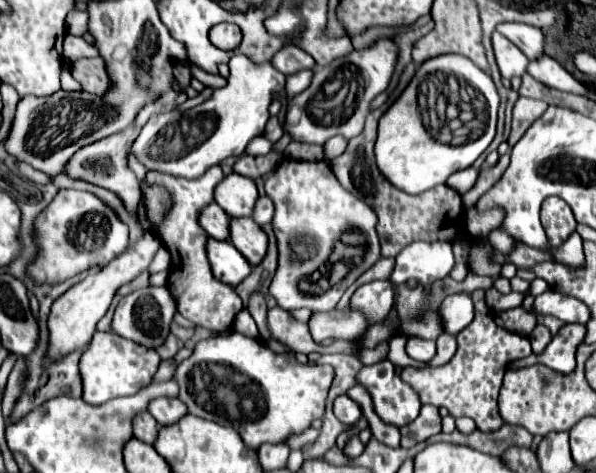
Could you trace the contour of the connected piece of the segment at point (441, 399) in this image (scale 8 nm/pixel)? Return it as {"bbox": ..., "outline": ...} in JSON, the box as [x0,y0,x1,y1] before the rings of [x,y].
{"bbox":[401,289,531,433],"outline":[[[475,289],[471,297],[475,303],[475,319],[457,335],[459,347],[453,359],[441,367],[405,367],[401,377],[419,393],[421,403],[445,407],[453,417],[471,417],[477,423],[477,429],[487,433],[501,429],[505,423],[497,409],[497,393],[501,387],[503,371],[507,371],[513,361],[531,355],[531,345],[525,337],[501,331],[485,303],[485,289]]]}

